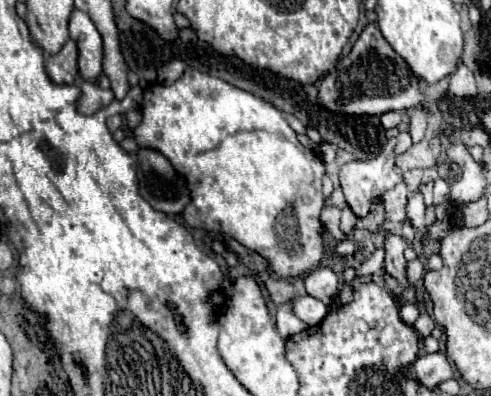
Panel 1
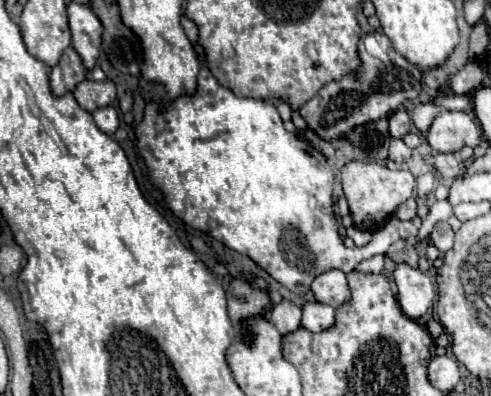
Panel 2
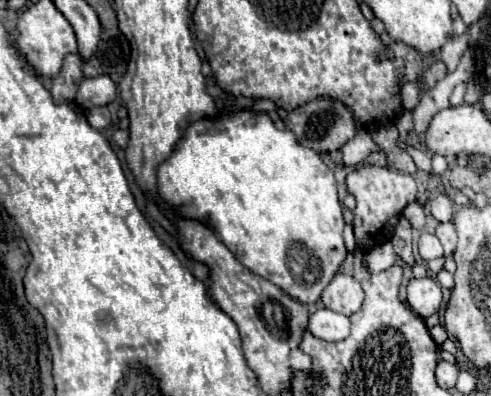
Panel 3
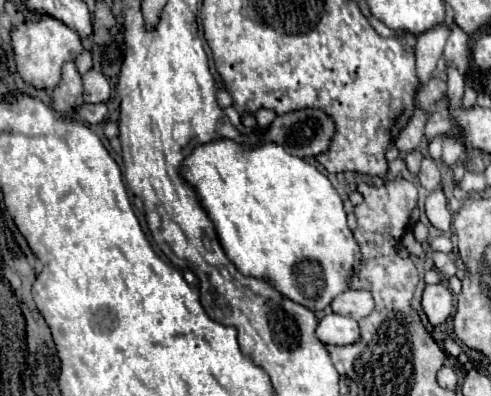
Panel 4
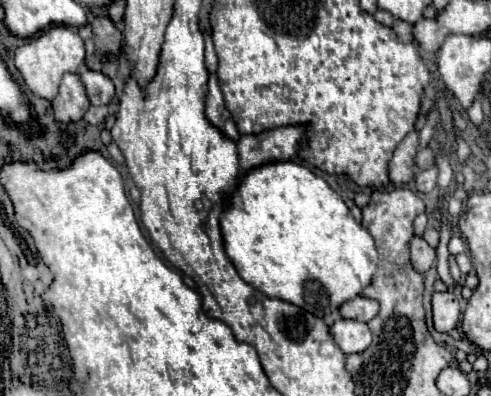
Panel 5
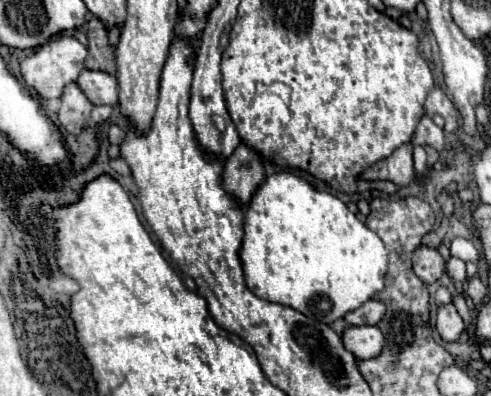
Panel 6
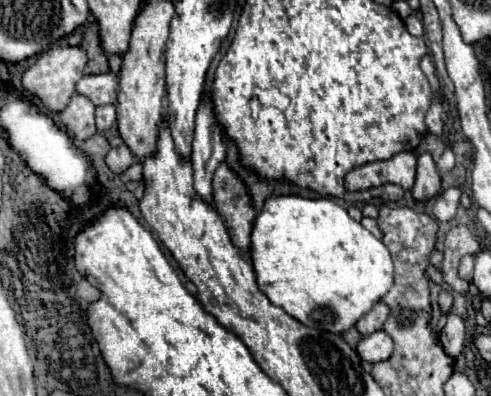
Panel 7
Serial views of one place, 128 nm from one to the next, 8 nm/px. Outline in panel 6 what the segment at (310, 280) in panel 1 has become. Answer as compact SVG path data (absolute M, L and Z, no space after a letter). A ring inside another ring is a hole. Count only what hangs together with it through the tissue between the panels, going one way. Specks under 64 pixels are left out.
M366 300L360 308L356 308L356 312L348 312L348 316L344 316L344 320L352 326L364 326L364 324L378 324L384 316L386 308L382 302L378 300Z

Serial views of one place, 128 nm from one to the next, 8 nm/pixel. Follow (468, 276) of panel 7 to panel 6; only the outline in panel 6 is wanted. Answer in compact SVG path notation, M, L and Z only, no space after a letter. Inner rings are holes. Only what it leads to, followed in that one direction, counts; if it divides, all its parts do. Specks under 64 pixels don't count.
M450 258L446 262L446 272L452 280L458 280L458 282L464 282L466 280L466 264L458 258Z

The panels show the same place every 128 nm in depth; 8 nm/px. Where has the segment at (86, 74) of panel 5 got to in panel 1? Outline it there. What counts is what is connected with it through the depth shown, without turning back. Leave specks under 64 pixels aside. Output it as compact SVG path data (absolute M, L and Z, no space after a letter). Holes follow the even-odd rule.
M82 82L80 88L82 88L82 98L78 102L78 110L82 114L94 114L114 100L112 90L102 90L96 82Z

